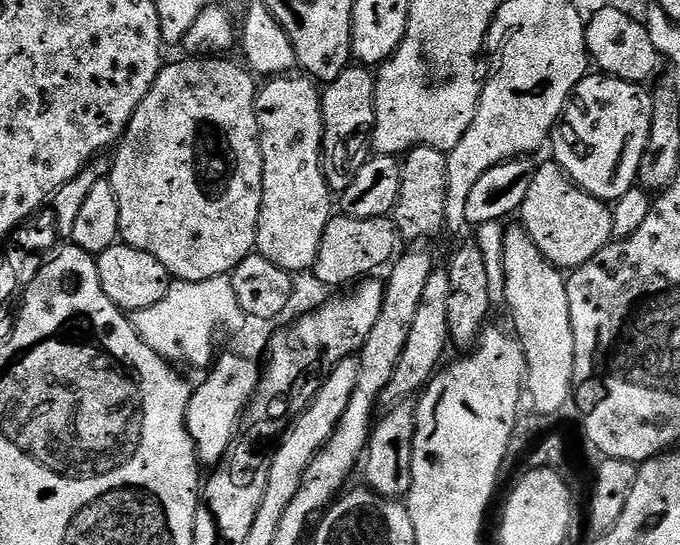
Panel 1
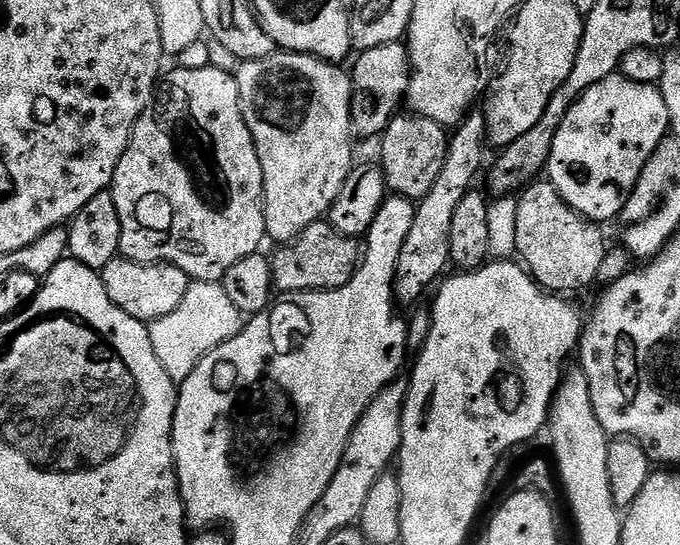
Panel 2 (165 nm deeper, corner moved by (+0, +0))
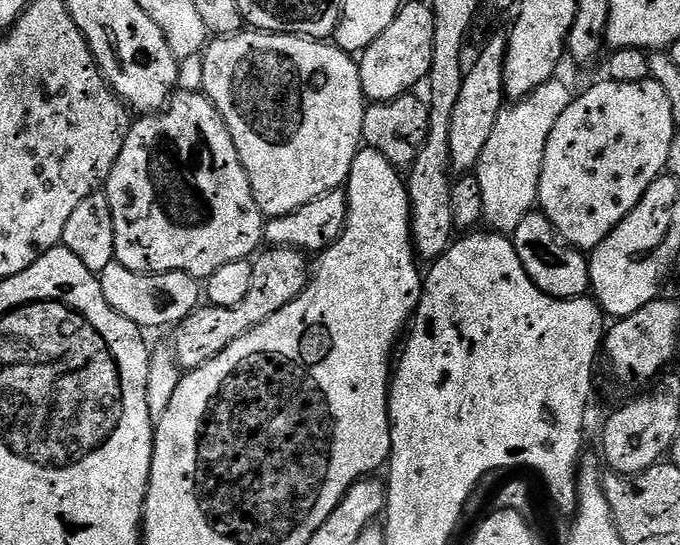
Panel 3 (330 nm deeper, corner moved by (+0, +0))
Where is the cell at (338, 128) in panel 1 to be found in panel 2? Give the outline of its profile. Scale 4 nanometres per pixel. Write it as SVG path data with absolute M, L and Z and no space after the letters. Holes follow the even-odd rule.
M400 42L387 44L360 52L355 60L356 65L350 68L352 130L357 137L373 136L376 138L388 127L393 116L397 115L399 108L396 107L405 99L410 75L408 49Z

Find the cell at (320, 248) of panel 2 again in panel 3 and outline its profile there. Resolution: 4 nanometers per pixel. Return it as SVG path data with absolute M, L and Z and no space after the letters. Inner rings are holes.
M269 247L267 251L261 251L252 260L254 274L250 291L237 308L201 306L181 324L171 329L170 351L181 369L191 370L210 362L218 354L222 354L226 346L230 346L238 338L242 338L247 332L254 330L274 314L278 314L282 306L294 302L294 298L303 294L310 279L309 257L299 252L297 248Z

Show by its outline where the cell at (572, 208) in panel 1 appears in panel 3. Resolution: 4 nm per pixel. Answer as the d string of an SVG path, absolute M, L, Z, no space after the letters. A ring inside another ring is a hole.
M533 210L522 218L518 230L511 233L510 239L526 274L546 295L556 300L578 300L589 295L592 283L588 269L588 256L581 249L572 248L556 233L553 224L544 217L543 212Z

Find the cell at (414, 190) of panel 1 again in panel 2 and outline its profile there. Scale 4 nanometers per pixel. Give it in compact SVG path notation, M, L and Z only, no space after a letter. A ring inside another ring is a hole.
M407 115L393 116L392 121L379 137L378 164L384 170L384 183L391 195L404 196L408 200L419 202L423 196L430 194L430 186L434 186L434 178L438 178L438 173L442 170L442 162L446 160L450 132L445 125L425 116Z

